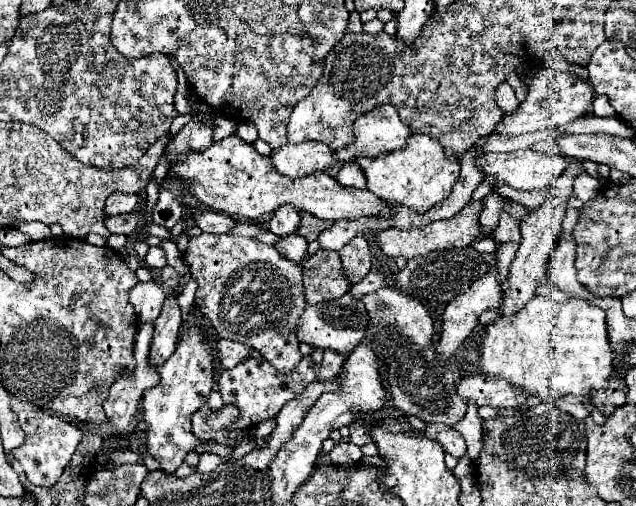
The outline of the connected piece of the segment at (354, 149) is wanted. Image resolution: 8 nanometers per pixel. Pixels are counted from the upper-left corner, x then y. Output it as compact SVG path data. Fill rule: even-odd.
M375 107L353 123L355 141L337 151L339 161L353 161L357 157L379 157L381 153L399 151L411 137L411 129L401 123L395 107Z

